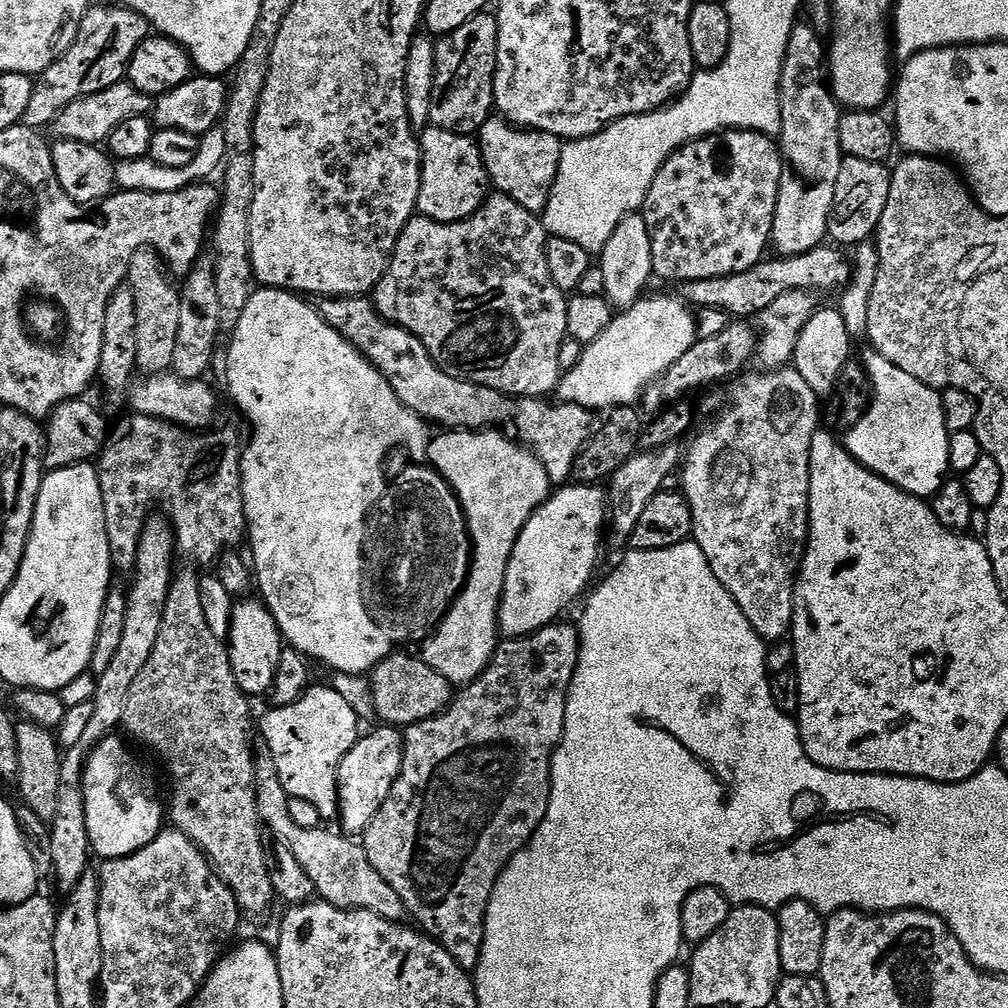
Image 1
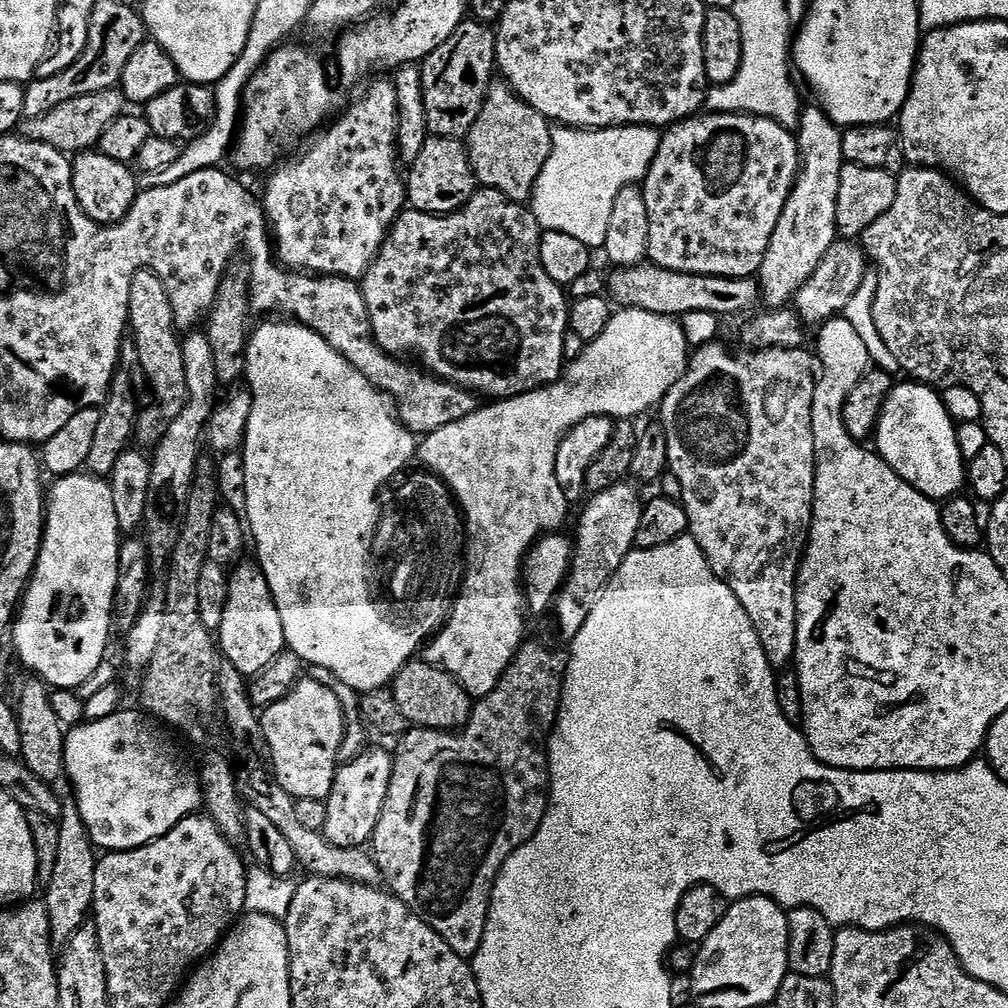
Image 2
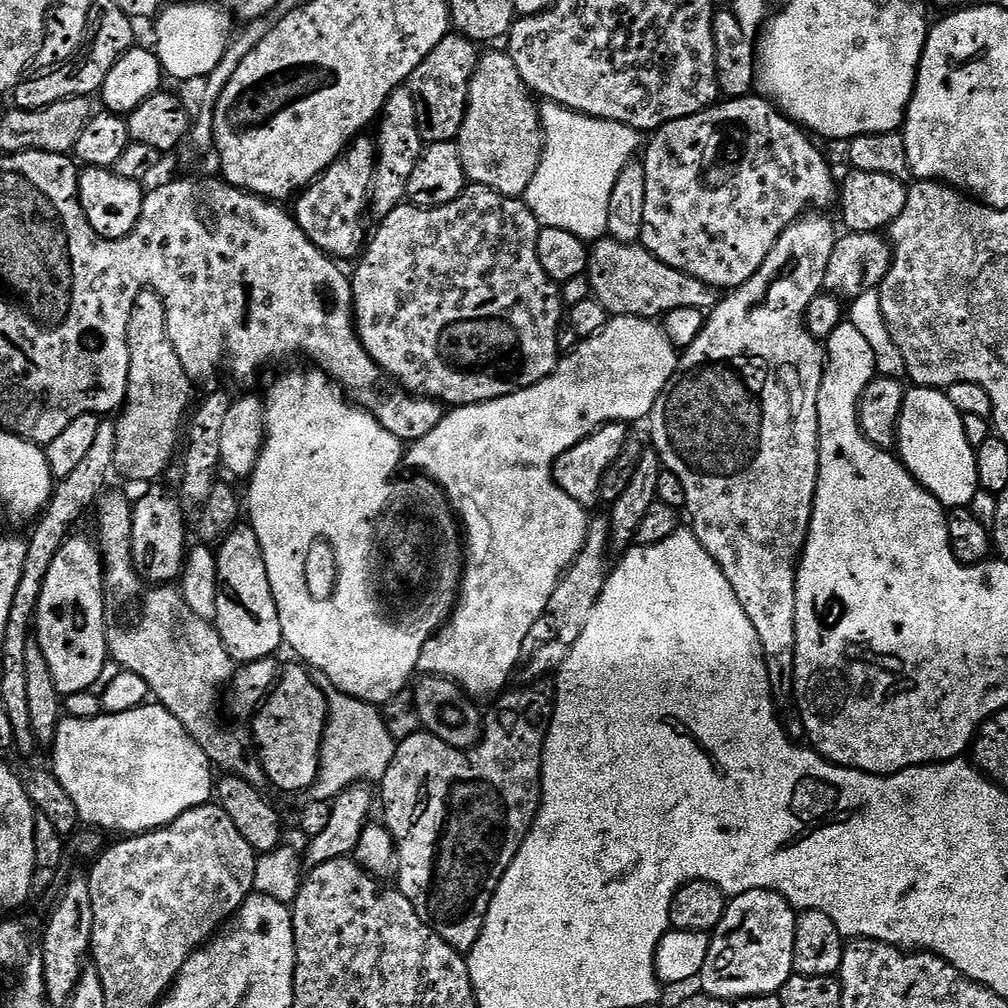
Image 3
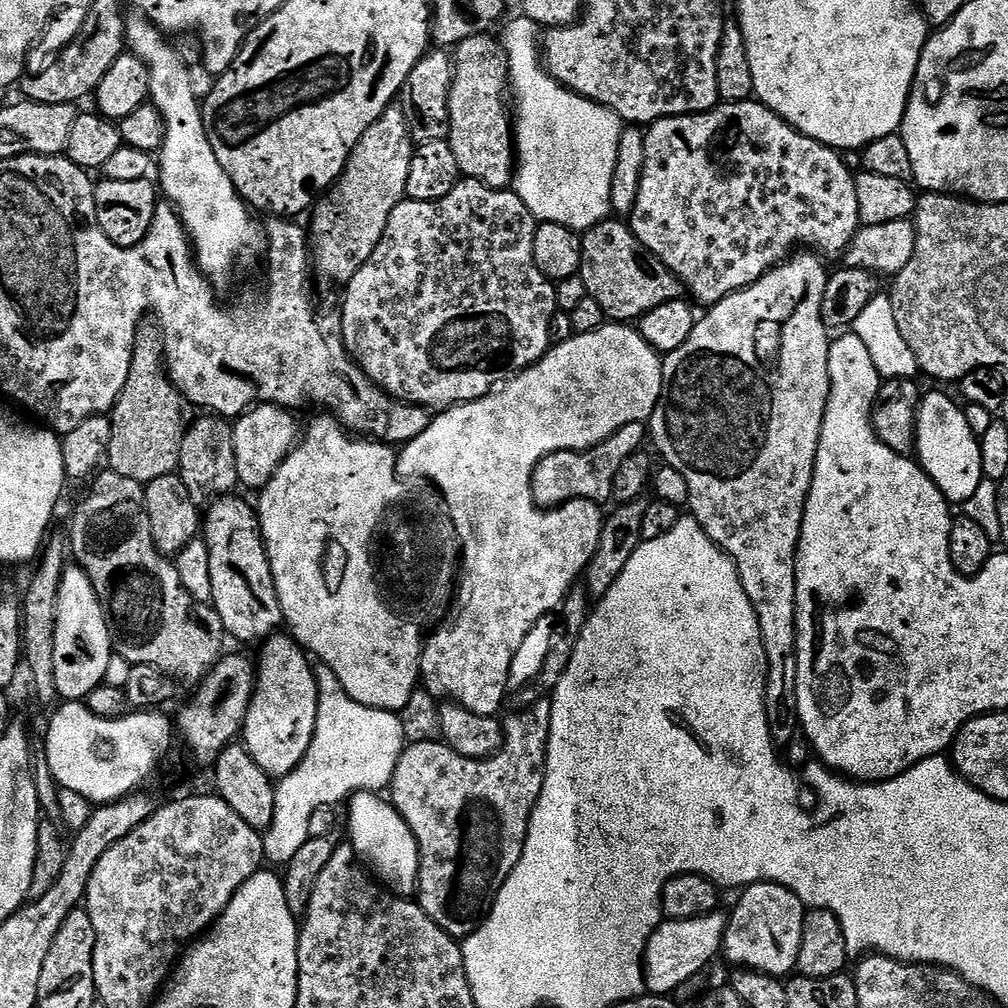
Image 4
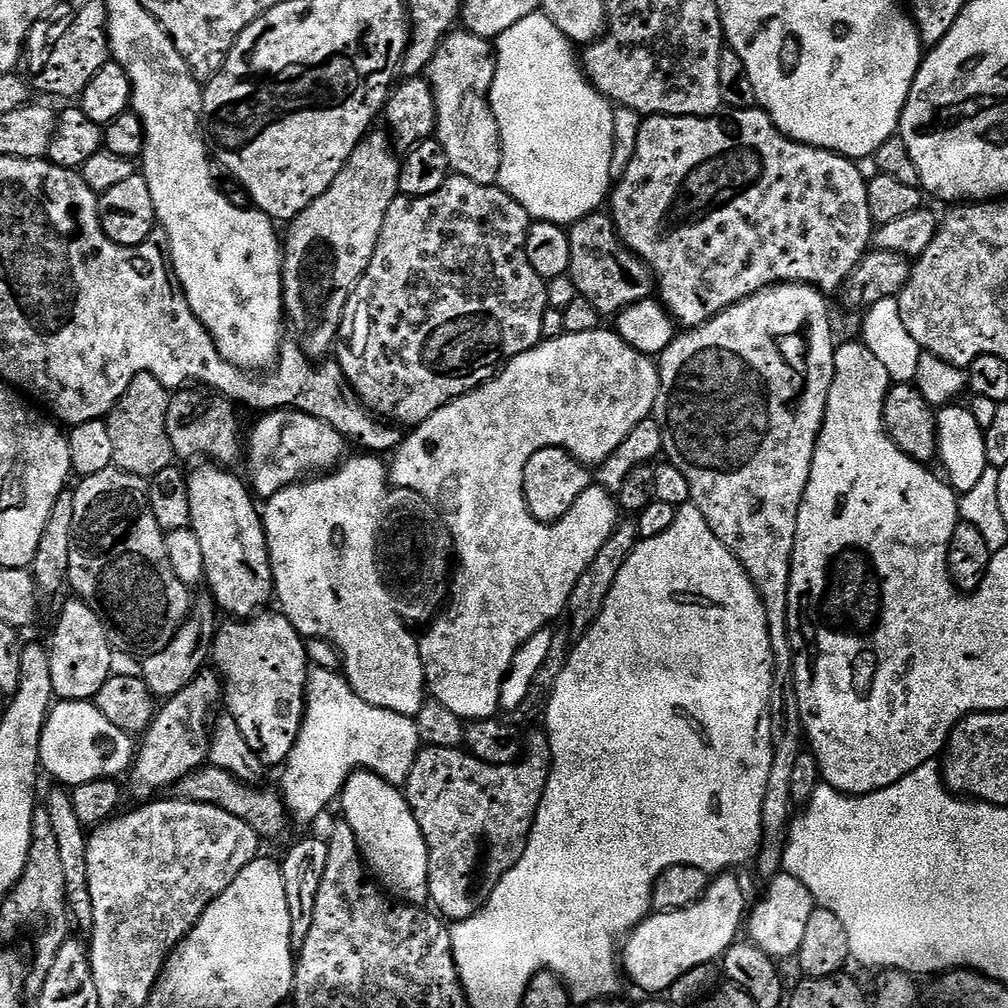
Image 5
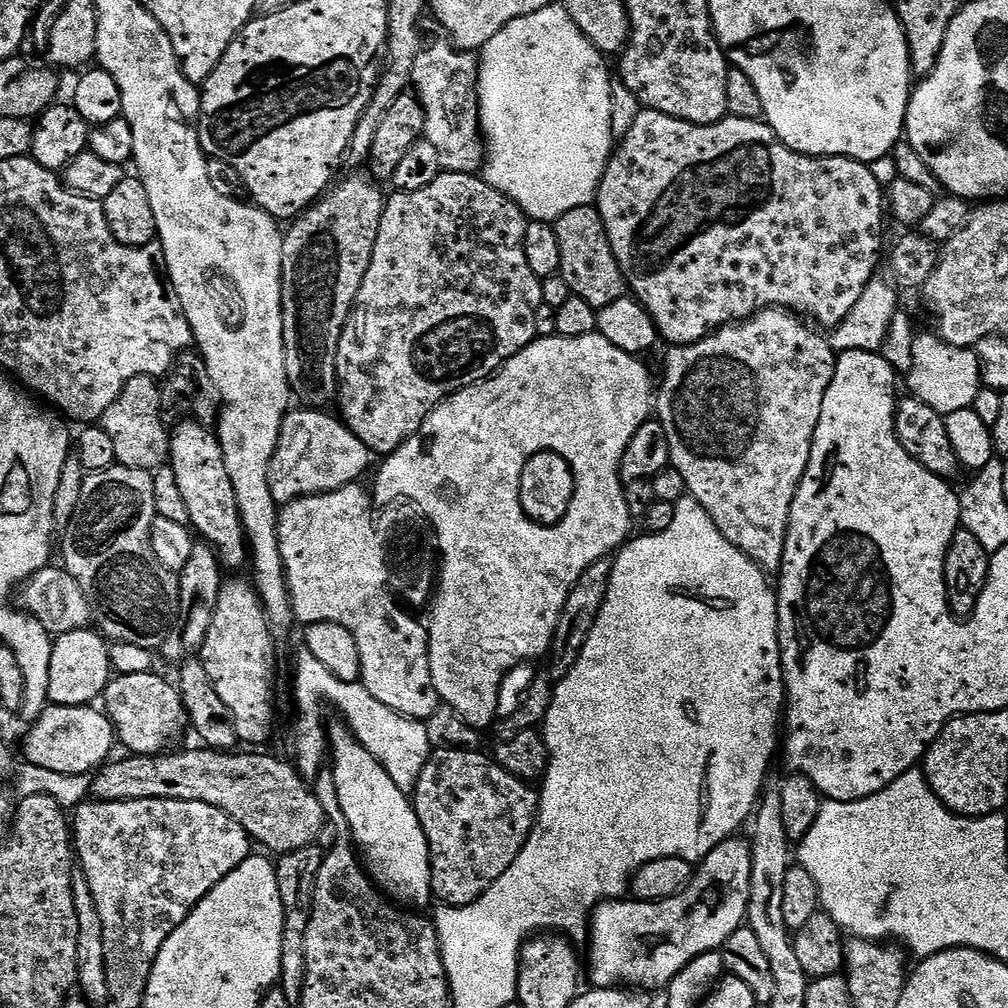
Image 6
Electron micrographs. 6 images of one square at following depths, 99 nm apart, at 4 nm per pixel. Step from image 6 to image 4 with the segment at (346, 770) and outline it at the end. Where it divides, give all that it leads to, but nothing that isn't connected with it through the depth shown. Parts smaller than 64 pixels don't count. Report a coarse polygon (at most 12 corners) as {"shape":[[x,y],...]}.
{"shape":[[375,791],[347,801],[347,839],[387,891],[417,895],[417,842]]}

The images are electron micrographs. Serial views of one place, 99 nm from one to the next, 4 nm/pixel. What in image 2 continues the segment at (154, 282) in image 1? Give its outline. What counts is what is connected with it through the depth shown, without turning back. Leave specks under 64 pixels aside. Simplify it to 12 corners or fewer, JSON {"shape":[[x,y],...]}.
{"shape":[[158,274],[130,282],[139,371],[174,399],[184,367],[170,294]]}

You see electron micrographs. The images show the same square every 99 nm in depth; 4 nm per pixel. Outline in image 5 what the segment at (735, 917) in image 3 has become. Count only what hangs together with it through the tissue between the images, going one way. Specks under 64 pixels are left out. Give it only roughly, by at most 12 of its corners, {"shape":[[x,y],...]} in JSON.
{"shape":[[787,870],[746,916],[747,939],[783,962],[802,946],[810,890]]}

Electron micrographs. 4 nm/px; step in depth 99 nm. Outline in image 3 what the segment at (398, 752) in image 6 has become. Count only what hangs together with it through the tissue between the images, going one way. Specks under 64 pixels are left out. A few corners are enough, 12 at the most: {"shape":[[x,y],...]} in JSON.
{"shape":[[309,669],[325,693],[320,770],[307,797],[378,782],[396,753],[381,711]]}

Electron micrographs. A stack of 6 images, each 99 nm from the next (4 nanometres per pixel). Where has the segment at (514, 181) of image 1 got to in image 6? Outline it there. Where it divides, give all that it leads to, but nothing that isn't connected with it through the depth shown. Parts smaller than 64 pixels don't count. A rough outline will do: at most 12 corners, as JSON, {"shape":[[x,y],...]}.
{"shape":[[451,39],[412,71],[445,172],[482,168],[480,62]]}

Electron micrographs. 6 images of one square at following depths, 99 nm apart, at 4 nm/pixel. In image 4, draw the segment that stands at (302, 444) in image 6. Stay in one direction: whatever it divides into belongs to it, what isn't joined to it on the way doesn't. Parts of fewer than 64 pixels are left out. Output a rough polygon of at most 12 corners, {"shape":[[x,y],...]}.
{"shape":[[262,404],[232,429],[243,487],[262,490],[293,447],[296,420]]}

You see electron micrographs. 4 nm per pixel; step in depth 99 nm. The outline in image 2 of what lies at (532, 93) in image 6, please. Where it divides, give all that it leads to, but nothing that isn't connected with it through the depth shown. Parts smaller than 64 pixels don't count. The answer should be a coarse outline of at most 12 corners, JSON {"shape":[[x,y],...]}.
{"shape":[[553,127],[530,207],[544,232],[603,249],[614,202],[661,133]]}

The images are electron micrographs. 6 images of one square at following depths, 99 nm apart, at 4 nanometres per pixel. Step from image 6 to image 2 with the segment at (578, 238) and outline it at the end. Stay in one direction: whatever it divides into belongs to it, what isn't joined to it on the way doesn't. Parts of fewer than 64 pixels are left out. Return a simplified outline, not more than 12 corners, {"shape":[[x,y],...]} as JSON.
{"shape":[[616,268],[606,292],[621,309],[679,318],[751,313],[753,277]]}

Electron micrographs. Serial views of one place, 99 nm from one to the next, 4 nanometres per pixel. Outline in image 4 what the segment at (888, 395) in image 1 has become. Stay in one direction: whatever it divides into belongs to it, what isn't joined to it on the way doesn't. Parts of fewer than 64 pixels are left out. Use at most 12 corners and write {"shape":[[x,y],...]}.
{"shape":[[925,391],[915,459],[953,505],[984,481],[963,407]]}

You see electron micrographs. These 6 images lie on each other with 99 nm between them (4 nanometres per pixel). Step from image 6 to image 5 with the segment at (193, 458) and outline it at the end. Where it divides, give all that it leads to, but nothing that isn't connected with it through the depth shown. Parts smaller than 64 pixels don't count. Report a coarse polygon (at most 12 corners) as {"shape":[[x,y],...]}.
{"shape":[[187,473],[207,591],[228,618],[274,596],[261,509],[243,479]]}

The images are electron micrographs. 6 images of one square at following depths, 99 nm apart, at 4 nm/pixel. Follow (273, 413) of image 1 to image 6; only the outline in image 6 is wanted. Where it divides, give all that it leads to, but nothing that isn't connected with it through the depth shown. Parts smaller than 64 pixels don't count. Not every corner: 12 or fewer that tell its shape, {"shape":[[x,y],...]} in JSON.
{"shape":[[359,483],[279,509],[301,625],[354,634],[360,680],[441,707],[416,611],[438,576],[408,512]]}

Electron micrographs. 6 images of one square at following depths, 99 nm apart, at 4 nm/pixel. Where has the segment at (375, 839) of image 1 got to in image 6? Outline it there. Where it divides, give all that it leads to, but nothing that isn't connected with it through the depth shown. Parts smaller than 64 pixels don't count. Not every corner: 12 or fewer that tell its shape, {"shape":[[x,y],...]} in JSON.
{"shape":[[480,750],[437,751],[414,793],[441,905],[486,894],[537,789]]}

